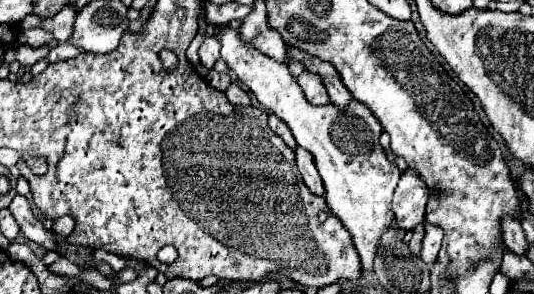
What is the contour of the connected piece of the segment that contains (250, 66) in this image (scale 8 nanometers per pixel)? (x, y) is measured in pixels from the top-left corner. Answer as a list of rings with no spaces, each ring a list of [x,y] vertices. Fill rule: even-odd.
[[[227,28],[217,38],[223,44],[221,58],[227,62],[229,70],[237,74],[237,78],[255,94],[265,110],[289,126],[297,146],[313,154],[313,162],[317,164],[325,186],[325,202],[351,232],[353,244],[361,256],[363,270],[371,272],[379,238],[393,222],[391,198],[401,176],[399,168],[387,158],[379,144],[379,136],[383,132],[381,124],[375,120],[373,112],[369,112],[369,108],[357,100],[351,100],[345,112],[341,112],[341,108],[335,104],[311,106],[286,63],[277,62],[251,48],[249,44],[243,44],[237,30]]]

